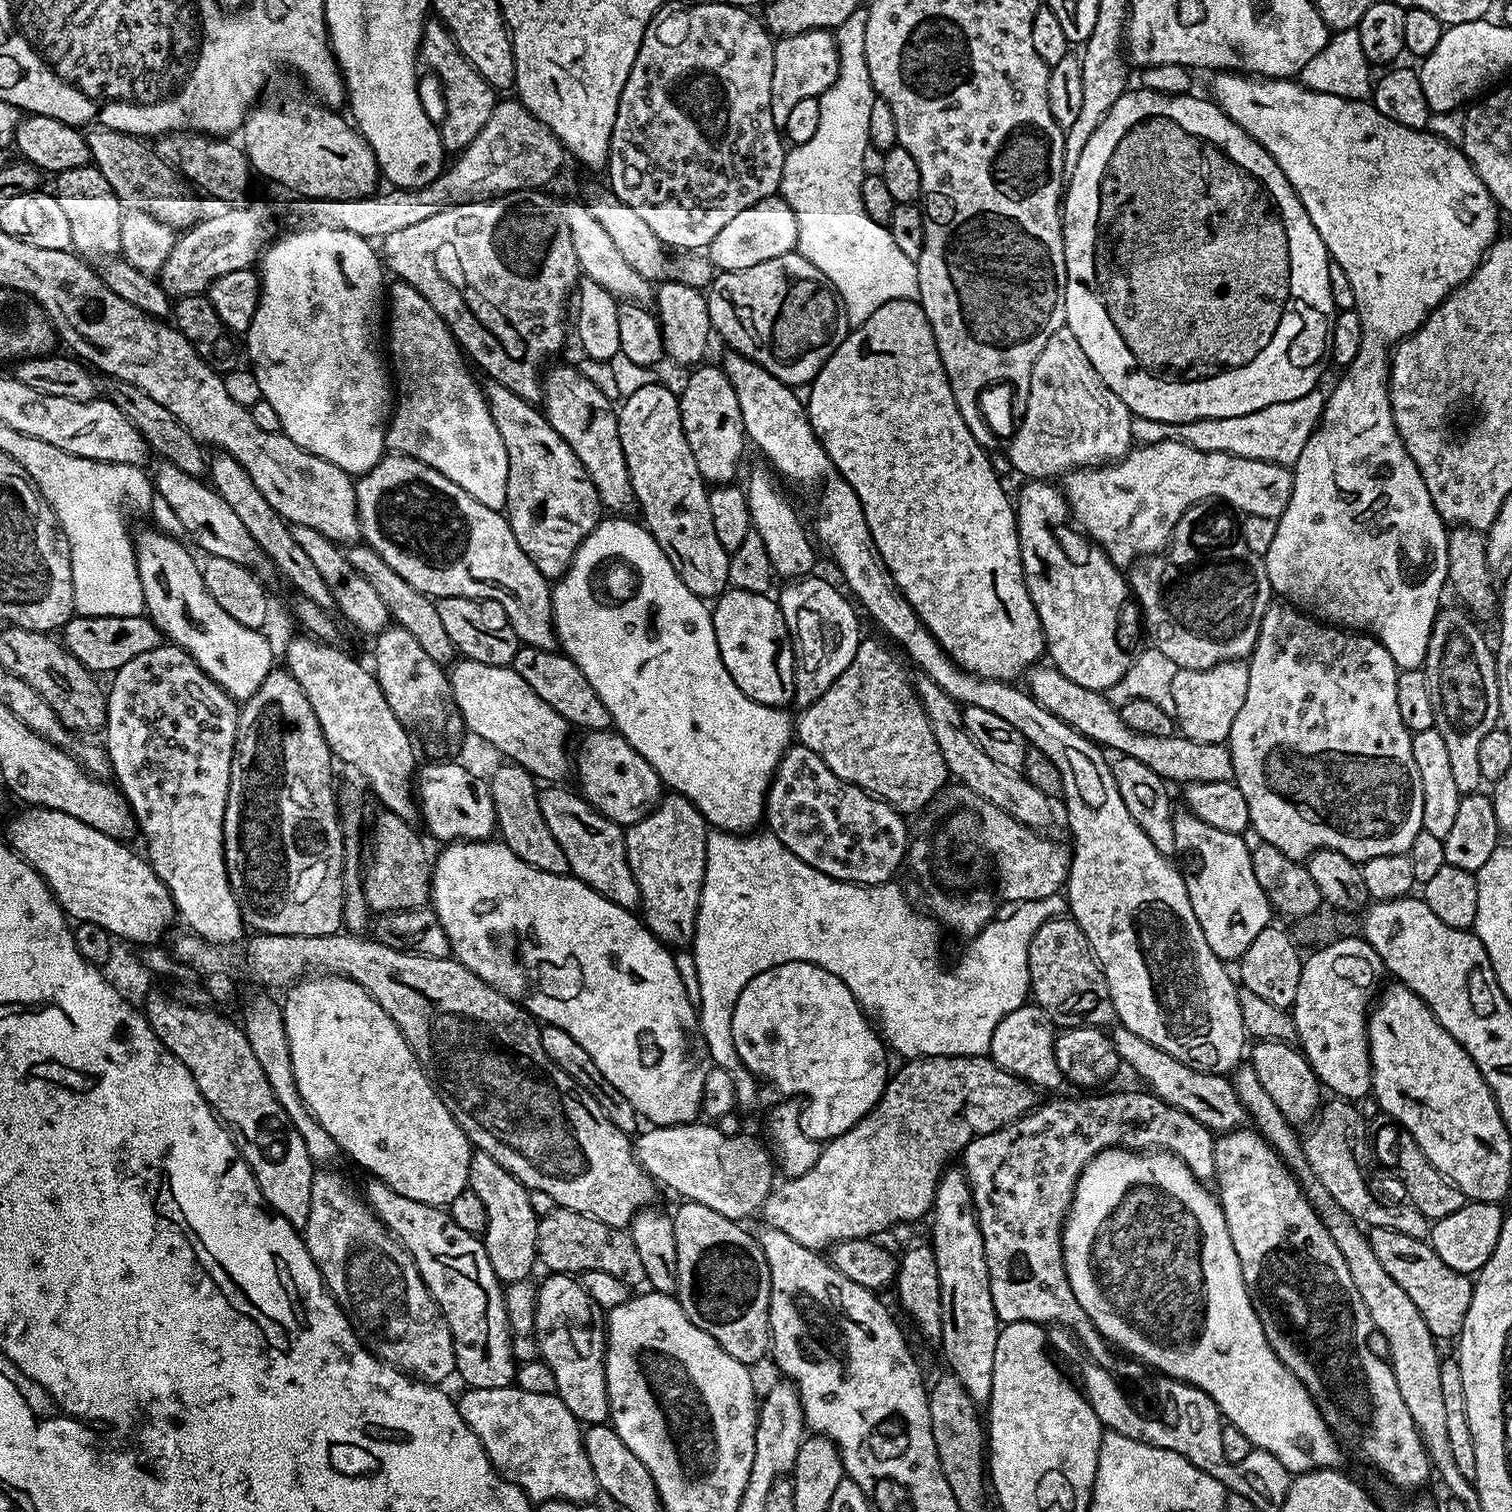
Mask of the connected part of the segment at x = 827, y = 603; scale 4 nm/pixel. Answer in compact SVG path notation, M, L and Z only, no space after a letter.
M809 574L785 583L780 596L778 595L780 612L794 641L796 654L794 700L797 705L800 703L801 709L809 708L814 701L822 698L822 694L826 694L826 690L830 690L830 686L834 686L842 670L846 670L846 666L854 662L854 654L862 639L860 620L856 617L857 609L853 601L839 587L836 589L830 581L816 575Z

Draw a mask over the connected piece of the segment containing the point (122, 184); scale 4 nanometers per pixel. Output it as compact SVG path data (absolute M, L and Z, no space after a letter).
M99 126L89 127L86 139L91 163L110 182L110 189L120 199L121 204L137 204L141 213L177 230L187 230L201 219L200 204L184 189L184 177L156 153L151 143L145 142L139 136Z

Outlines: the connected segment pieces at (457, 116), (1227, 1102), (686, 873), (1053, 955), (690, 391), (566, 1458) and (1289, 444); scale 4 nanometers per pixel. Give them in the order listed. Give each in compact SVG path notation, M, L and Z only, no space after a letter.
M425 19L419 59L423 67L425 64L440 79L440 92L444 95L444 121L439 121L438 127L444 151L459 154L474 142L478 130L482 130L482 126L490 122L490 114L498 99L497 89L486 82L486 78L478 74L478 70L465 58L462 50L458 50L458 42L454 42L450 30L441 20Z
M1117 1027L1117 1032L1111 1033L1111 1047L1125 1065L1127 1063L1142 1079L1153 1096L1166 1102L1172 1108L1190 1114L1202 1126L1209 1128L1213 1134L1231 1132L1243 1125L1246 1113L1242 1102L1238 1098L1233 1081L1227 1075L1215 1072L1201 1072L1199 1068L1191 1068L1188 1064L1178 1062L1170 1054L1150 1046L1138 1034L1134 1034L1124 1027Z
M668 794L661 799L655 812L651 812L646 818L642 818L642 822L627 825L624 833L624 845L626 846L626 854L630 862L630 870L634 874L634 878L638 882L638 890L640 891L640 902L642 905L642 919L654 935L660 939L660 943L669 949L676 948L687 949L692 943L694 934L696 933L696 915L698 914L698 906L700 905L700 895L702 894L702 882L704 881L704 871L706 870L706 842L708 841L708 833L710 825L704 816L685 798L679 794Z
M1053 918L1048 920L1034 934L1030 942L1030 954L1028 955L1030 966L1030 989L1031 999L1035 1007L1040 1008L1048 1015L1049 1021L1061 1029L1091 1028L1107 1029L1108 1023L1116 1020L1114 1002L1110 998L1110 990L1106 986L1104 972L1095 956L1092 954L1092 947L1086 938L1086 934L1077 926L1071 918Z
M705 363L697 367L696 372L684 384L684 393L679 393L680 417L682 430L686 434L686 442L690 442L690 454L694 454L694 462L698 465L698 474L709 485L733 483L740 468L740 459L744 456L744 423L742 410L738 410L738 394L734 394L734 386L730 386L730 378L726 378L723 367Z
M515 1386L506 1388L468 1388L458 1396L458 1407L462 1418L478 1434L478 1442L486 1450L490 1462L497 1472L512 1484L518 1485L533 1502L546 1500L568 1500L571 1504L586 1504L595 1501L600 1492L590 1466L590 1458L584 1449L584 1434L579 1420L566 1410L555 1394L529 1394Z
M1317 387L1310 390L1310 394L1302 394L1302 398L1297 400L1278 402L1257 412L1242 414L1238 418L1206 418L1189 424L1167 424L1138 416L1132 422L1132 439L1140 446L1173 440L1186 446L1194 446L1203 452L1228 452L1232 456L1295 466L1298 454L1302 454L1310 434L1320 423L1325 399L1325 393Z

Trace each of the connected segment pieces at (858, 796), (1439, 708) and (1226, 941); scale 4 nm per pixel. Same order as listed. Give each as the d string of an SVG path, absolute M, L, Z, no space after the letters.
M796 742L785 751L780 757L776 773L772 776L772 785L768 788L768 796L764 800L764 820L768 824L767 831L778 838L778 842L782 842L782 846L786 846L798 858L802 858L802 862L806 862L810 866L814 866L814 870L822 870L822 874L826 874L835 880L847 880L850 884L886 884L893 879L892 876L900 868L900 863L905 863L906 857L910 852L910 831L908 832L908 824L903 815L897 812L887 800L882 800L878 796L872 796L868 792L862 791L858 786L854 786L850 782L846 782L842 778L838 778L838 774L834 774L834 770L830 770L830 766L826 766L826 762L822 762L822 758L818 758L818 754L814 754L814 750L807 748L805 744Z
M1444 606L1437 612L1422 671L1430 686L1434 726L1450 750L1454 782L1461 794L1467 794L1481 787L1478 749L1482 738L1501 723L1500 695L1493 645L1480 633L1481 625L1463 607L1455 607Z
M1187 810L1177 811L1172 821L1176 856L1182 865L1186 890L1190 894L1190 906L1194 906L1194 918L1198 918L1198 926L1202 926L1202 934L1206 934L1206 942L1217 958L1225 962L1231 962L1232 959L1235 961L1244 955L1250 942L1254 942L1254 938L1258 938L1258 934L1269 927L1271 920L1268 919L1273 919L1274 916L1271 902L1266 898L1262 886L1258 886L1258 878L1254 878L1250 844L1244 841L1243 835L1206 826L1202 818Z

